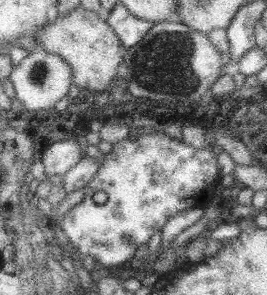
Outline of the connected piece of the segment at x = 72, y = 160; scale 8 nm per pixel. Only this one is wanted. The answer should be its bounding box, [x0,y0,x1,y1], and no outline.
[41,139,83,175]

